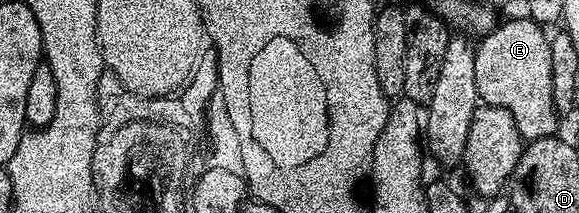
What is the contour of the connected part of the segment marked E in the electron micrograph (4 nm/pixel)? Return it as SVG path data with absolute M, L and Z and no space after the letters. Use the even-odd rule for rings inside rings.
M530 18L523 20L507 20L496 23L495 29L488 36L478 41L475 50L473 67L477 74L477 90L483 104L492 104L498 108L509 110L513 114L513 122L517 126L524 141L540 140L546 136L556 135L560 130L560 113L556 111L553 100L553 71L550 61L550 39L544 25Z

